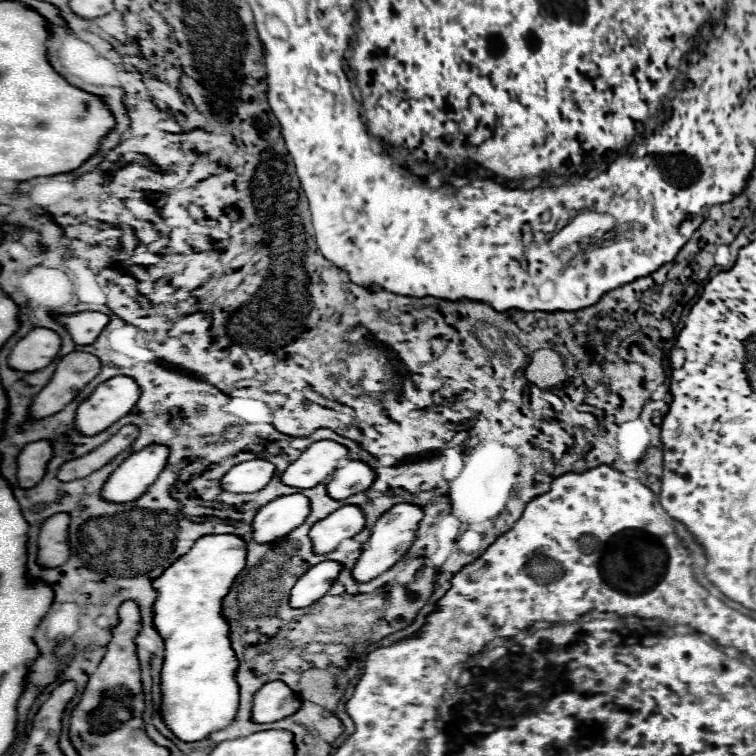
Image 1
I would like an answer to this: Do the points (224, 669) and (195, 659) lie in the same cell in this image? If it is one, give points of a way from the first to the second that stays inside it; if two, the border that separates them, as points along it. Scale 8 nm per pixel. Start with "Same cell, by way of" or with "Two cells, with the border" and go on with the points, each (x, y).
Same cell, by way of (210, 663)

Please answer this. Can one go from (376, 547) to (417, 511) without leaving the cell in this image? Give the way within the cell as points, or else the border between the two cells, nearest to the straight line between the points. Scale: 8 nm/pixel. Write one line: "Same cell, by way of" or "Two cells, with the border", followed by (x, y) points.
Same cell, by way of (395, 526)

